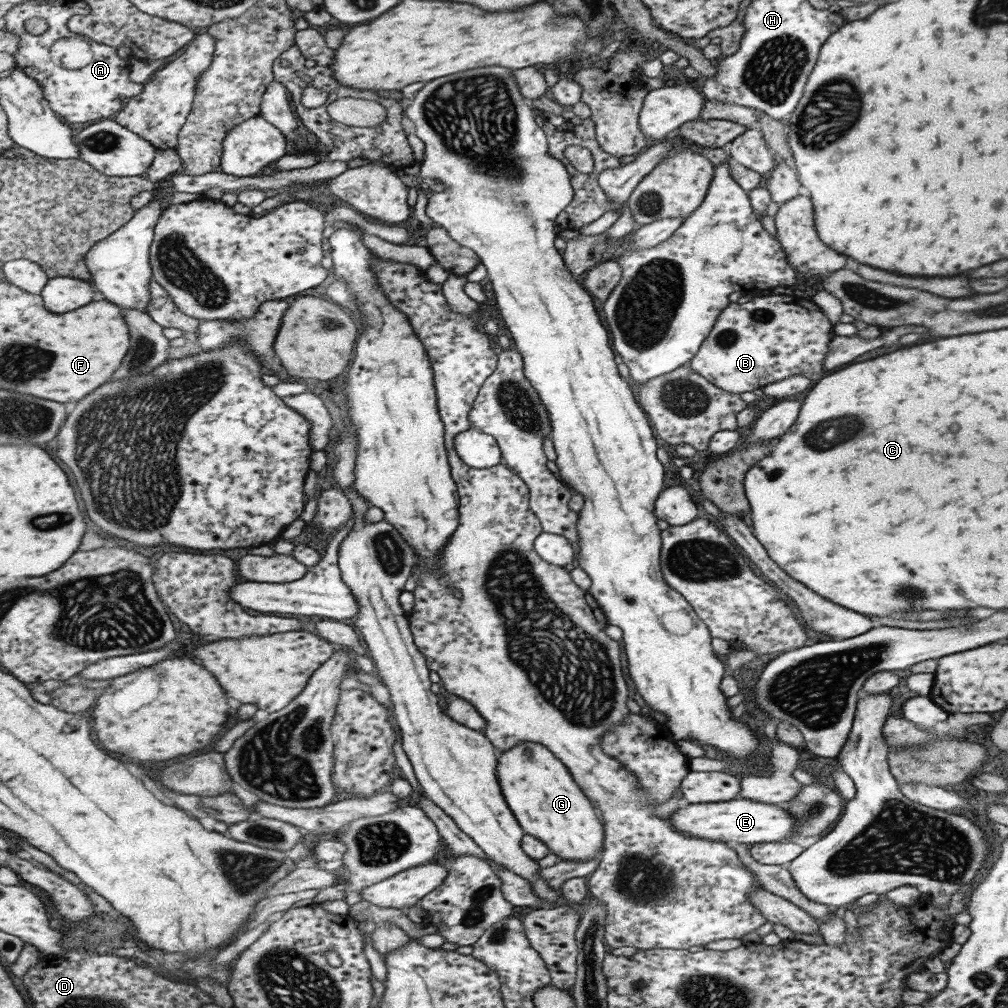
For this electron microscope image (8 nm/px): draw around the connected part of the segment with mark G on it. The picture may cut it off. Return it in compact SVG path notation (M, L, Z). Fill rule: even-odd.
M521 741L511 749L497 752L495 774L506 805L524 834L546 844L549 853L565 862L599 857L604 837L602 821L569 771L545 746Z

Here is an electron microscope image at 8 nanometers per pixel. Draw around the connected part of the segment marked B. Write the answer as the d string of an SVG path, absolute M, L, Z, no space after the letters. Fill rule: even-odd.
M801 294L753 296L742 304L729 303L715 319L712 329L699 345L697 352L687 362L687 366L705 378L706 382L731 394L751 392L755 388L778 382L792 374L803 374L812 380L823 372L823 361L829 341L834 336L832 324L821 309Z

